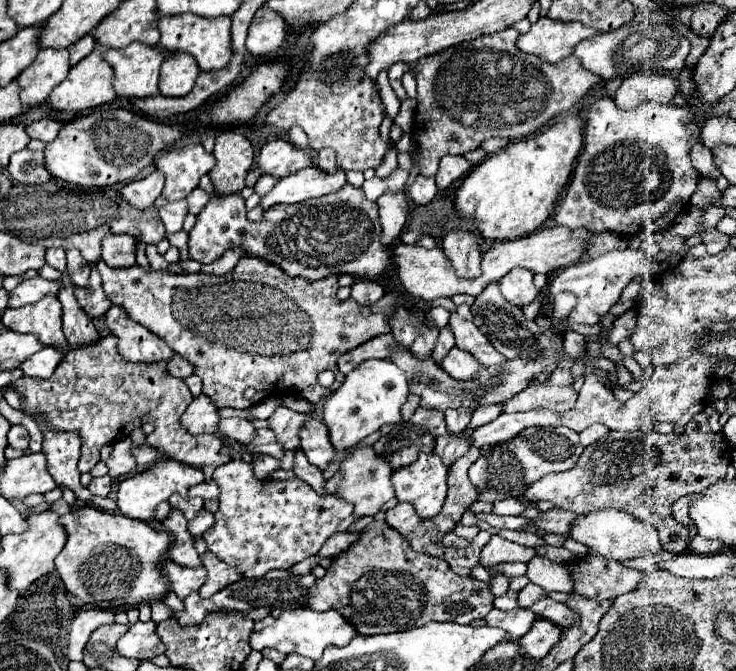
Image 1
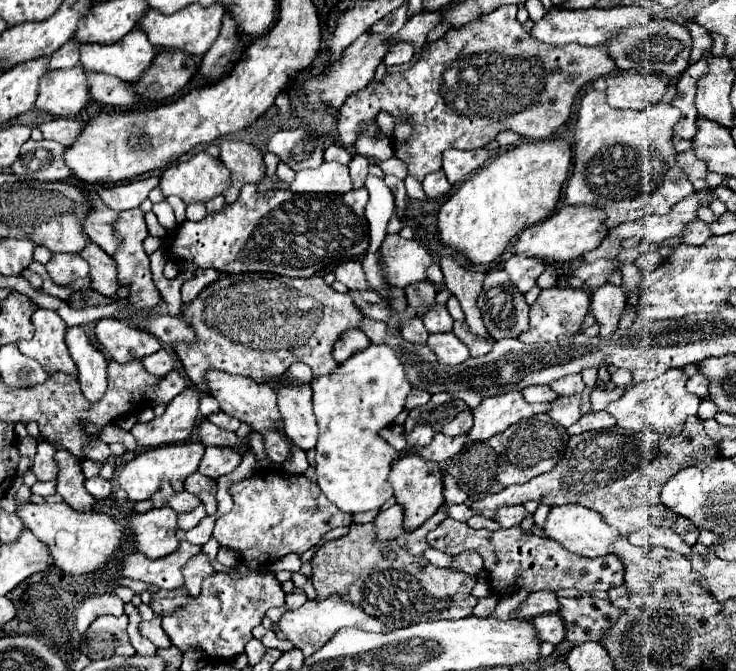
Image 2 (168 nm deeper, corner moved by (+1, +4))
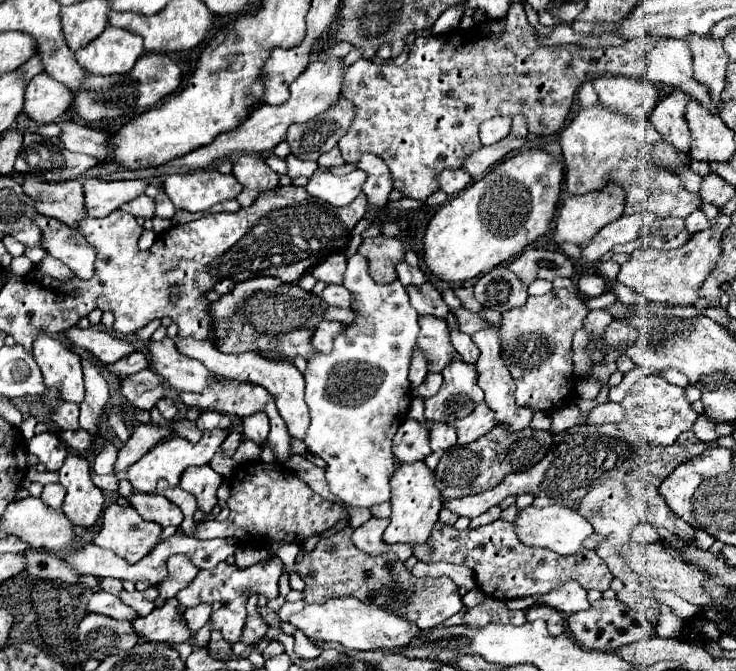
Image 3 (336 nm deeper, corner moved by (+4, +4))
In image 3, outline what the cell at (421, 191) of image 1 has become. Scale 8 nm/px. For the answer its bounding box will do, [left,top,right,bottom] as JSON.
[437,169,471,195]

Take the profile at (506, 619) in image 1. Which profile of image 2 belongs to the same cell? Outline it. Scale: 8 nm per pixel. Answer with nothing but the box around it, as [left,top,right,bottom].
[516,591,560,619]

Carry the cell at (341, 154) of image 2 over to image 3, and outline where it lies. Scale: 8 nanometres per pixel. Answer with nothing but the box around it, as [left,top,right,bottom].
[317,147,345,167]

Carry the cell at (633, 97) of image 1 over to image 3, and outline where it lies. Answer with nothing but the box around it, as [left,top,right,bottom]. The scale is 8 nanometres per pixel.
[593,77,659,119]

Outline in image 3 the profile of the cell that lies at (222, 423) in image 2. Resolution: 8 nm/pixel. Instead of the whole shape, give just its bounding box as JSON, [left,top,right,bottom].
[197,411,231,431]

